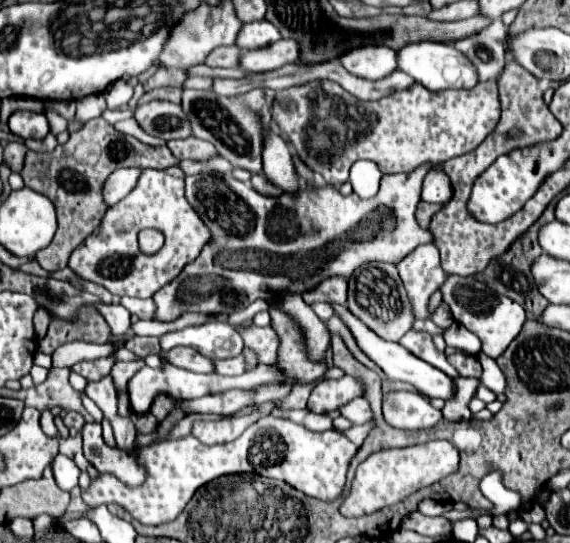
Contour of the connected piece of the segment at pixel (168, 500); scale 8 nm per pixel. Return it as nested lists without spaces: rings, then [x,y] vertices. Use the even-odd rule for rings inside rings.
[[[265,418],[251,424],[237,440],[221,446],[205,446],[195,436],[141,446],[135,450],[135,460],[147,472],[143,484],[131,488],[111,474],[99,474],[86,490],[82,490],[82,498],[89,508],[119,504],[141,524],[157,526],[175,520],[193,498],[195,490],[203,484],[225,474],[257,472],[267,478],[283,480],[307,496],[331,502],[343,494],[347,468],[353,456],[355,444],[337,430],[311,432],[291,420]],[[273,430],[285,446],[281,446],[281,442],[273,442]]]

